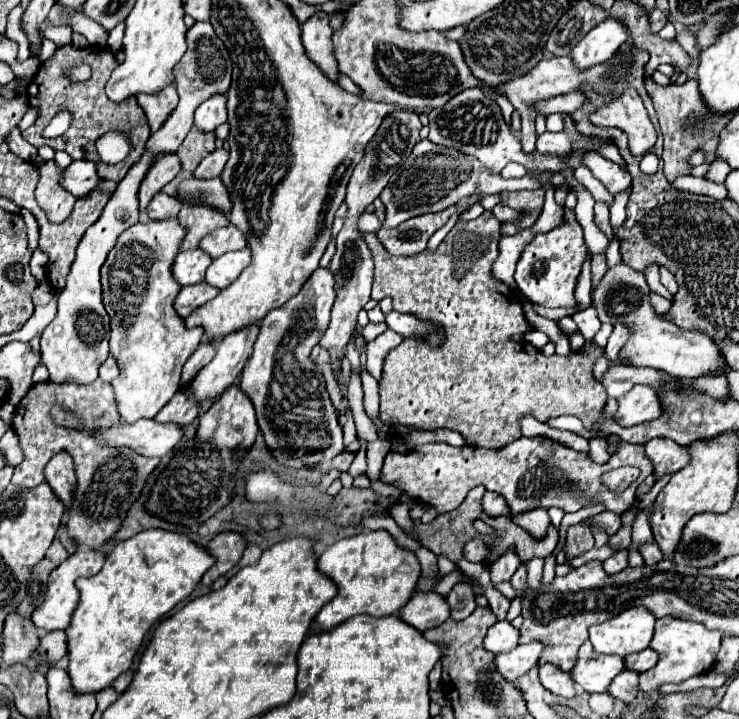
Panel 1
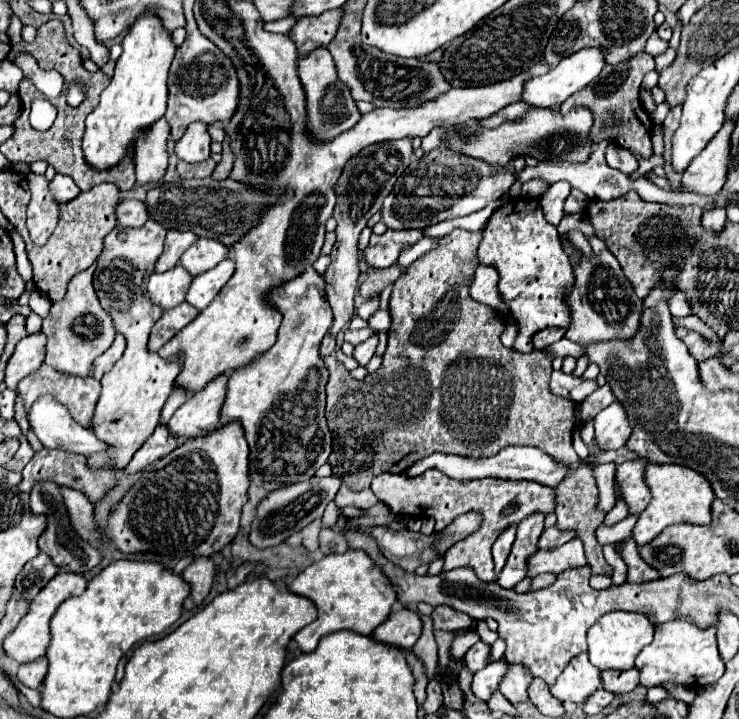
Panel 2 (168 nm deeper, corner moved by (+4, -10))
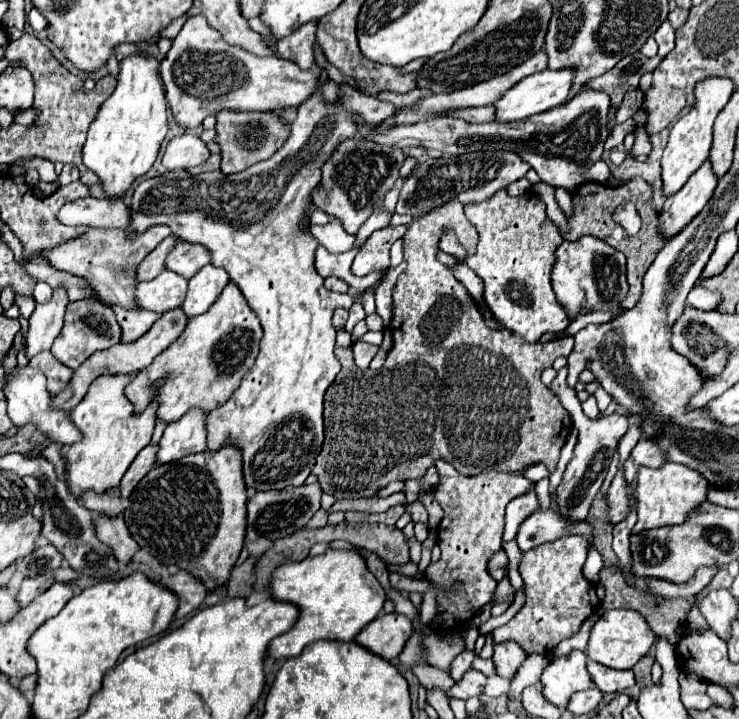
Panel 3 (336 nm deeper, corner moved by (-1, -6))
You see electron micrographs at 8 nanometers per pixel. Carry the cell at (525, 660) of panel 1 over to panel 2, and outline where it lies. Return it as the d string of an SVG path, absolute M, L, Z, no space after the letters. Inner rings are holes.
M504 658L498 662L490 662L486 668L482 668L482 672L474 674L472 692L478 698L488 700L498 690L498 684L500 684L502 676L506 676L506 670L508 670L508 662Z

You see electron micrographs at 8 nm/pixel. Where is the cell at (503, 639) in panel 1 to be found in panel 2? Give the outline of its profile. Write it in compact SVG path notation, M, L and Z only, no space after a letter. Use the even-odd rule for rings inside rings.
M480 640L480 642L476 642L476 644L466 652L466 664L468 664L470 672L478 672L478 670L482 670L482 668L488 664L488 660L490 660L490 650L492 650L492 646Z

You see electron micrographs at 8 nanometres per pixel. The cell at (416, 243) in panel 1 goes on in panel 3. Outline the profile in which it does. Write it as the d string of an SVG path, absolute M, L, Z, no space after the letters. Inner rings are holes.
M397 226L397 228L385 228L381 232L373 232L367 242L361 246L359 254L353 260L351 272L355 276L365 276L375 270L385 270L389 264L389 248L391 244L401 238L407 232L407 228Z

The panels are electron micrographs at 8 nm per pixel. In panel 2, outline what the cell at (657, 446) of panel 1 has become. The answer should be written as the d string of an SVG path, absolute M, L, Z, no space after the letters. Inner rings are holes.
M630 460L618 466L616 480L622 486L622 500L628 502L630 514L640 514L650 502L650 488L646 488L646 466L648 460Z

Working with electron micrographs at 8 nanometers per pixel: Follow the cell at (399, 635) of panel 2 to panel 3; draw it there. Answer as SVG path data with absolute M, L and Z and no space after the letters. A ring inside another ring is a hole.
M381 614L377 616L367 628L359 632L355 642L369 652L381 656L383 660L393 660L401 654L405 642L413 634L411 620L405 618L403 614Z

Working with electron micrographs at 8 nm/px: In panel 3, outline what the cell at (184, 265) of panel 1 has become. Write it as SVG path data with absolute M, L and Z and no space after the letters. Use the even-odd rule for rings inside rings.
M163 270L155 280L137 284L135 300L141 310L163 314L179 308L185 300L185 292L187 280L183 276L175 276L175 272Z

